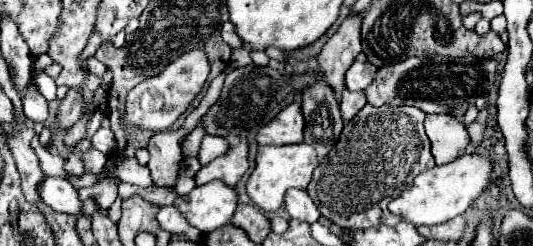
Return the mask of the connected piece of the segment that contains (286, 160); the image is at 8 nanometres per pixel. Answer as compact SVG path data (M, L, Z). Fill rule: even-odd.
M293 143L293 145L281 145L281 147L271 147L271 145L259 147L257 165L251 177L247 179L247 187L245 187L247 195L265 213L275 213L283 205L283 193L289 187L307 189L311 181L311 173L317 167L317 163L319 163L317 153L307 143Z

